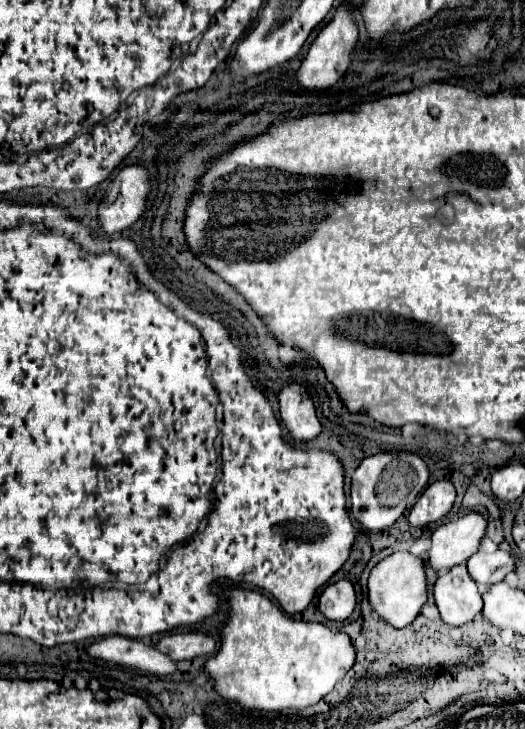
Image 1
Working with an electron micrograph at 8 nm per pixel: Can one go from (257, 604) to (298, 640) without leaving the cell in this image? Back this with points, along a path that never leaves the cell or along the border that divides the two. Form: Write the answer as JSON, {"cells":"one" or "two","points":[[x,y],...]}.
{"cells":"one","points":[[259,621],[277,626],[294,636]]}

